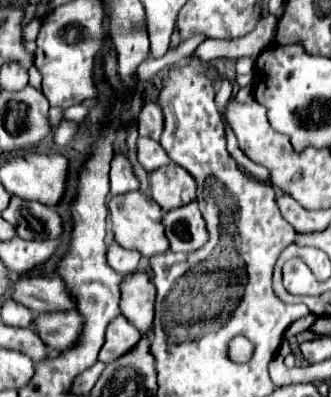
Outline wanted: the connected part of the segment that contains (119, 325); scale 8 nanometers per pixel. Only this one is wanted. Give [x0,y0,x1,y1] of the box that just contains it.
[98,316,140,364]

